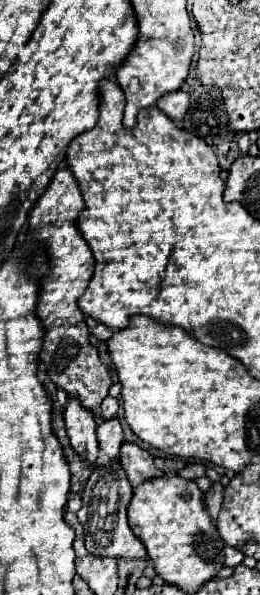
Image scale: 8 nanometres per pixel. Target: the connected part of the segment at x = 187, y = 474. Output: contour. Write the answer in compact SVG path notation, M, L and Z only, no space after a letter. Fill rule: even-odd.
M189 463L189 465L187 465L185 469L181 469L177 475L183 477L183 479L197 479L197 477L203 477L203 475L205 475L205 465L201 465L201 463Z

